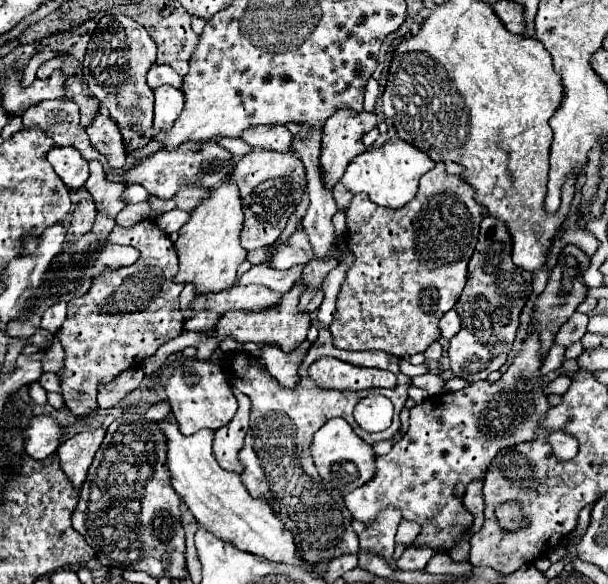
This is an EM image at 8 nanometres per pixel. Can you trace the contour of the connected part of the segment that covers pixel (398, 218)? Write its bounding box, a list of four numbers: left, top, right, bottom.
[330,162,482,356]

